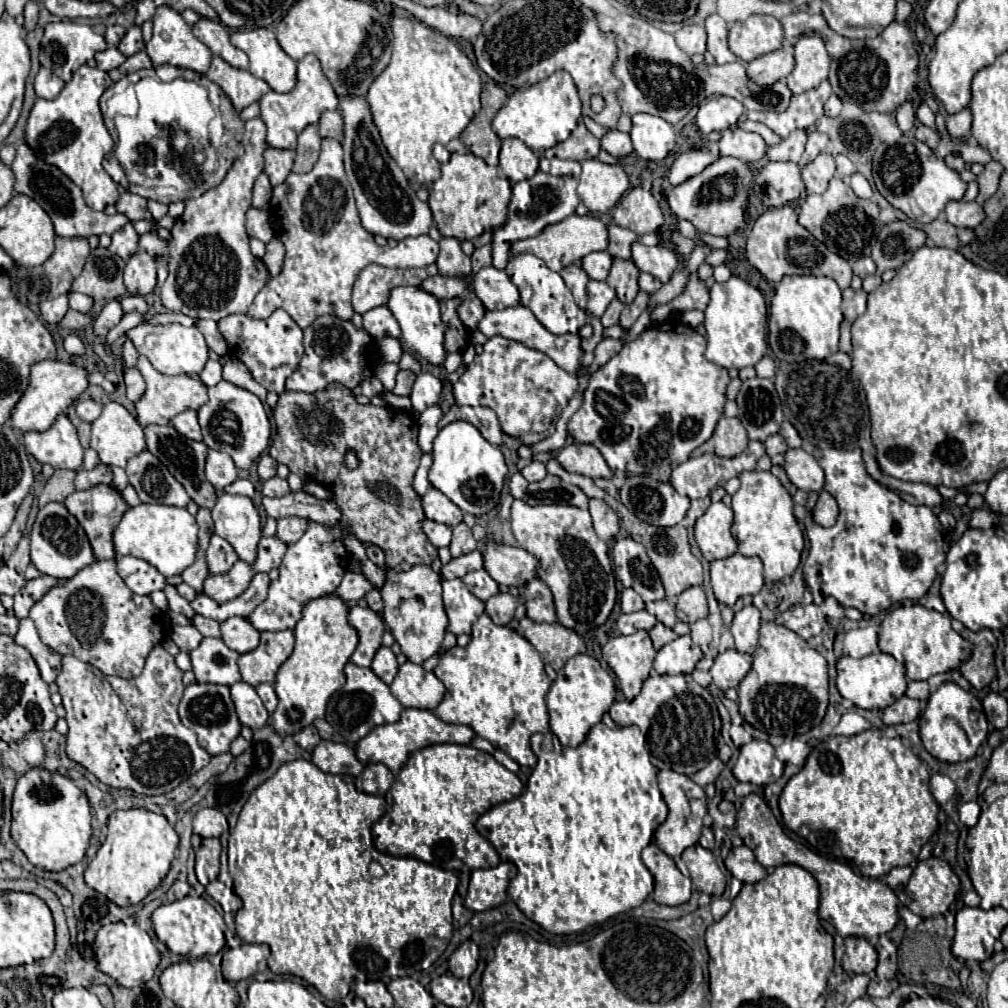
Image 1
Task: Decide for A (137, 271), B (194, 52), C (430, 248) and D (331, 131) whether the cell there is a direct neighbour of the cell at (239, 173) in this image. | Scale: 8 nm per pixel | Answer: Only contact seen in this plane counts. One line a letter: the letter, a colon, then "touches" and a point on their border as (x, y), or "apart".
A: touches (147, 253)
B: apart
C: touches (257, 293)
D: apart

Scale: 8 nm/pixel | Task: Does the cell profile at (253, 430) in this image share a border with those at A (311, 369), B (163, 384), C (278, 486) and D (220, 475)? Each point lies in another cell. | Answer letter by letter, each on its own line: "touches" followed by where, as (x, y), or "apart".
A: apart
B: touches (206, 399)
C: apart
D: touches (229, 455)

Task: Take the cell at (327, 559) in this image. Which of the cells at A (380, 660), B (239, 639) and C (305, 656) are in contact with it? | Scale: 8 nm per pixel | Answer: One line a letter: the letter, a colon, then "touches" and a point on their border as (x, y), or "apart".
A: apart
B: touches (253, 625)
C: touches (306, 603)

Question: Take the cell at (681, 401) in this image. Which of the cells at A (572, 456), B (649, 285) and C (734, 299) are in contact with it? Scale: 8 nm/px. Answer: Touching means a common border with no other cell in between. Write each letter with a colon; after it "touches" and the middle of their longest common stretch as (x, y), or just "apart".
A: touches (600, 452)
B: apart
C: touches (708, 359)

